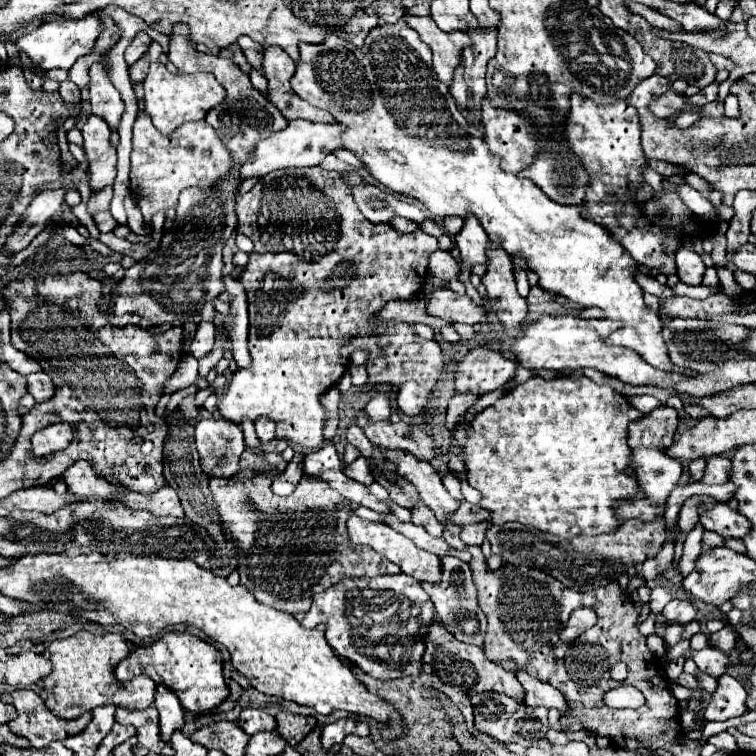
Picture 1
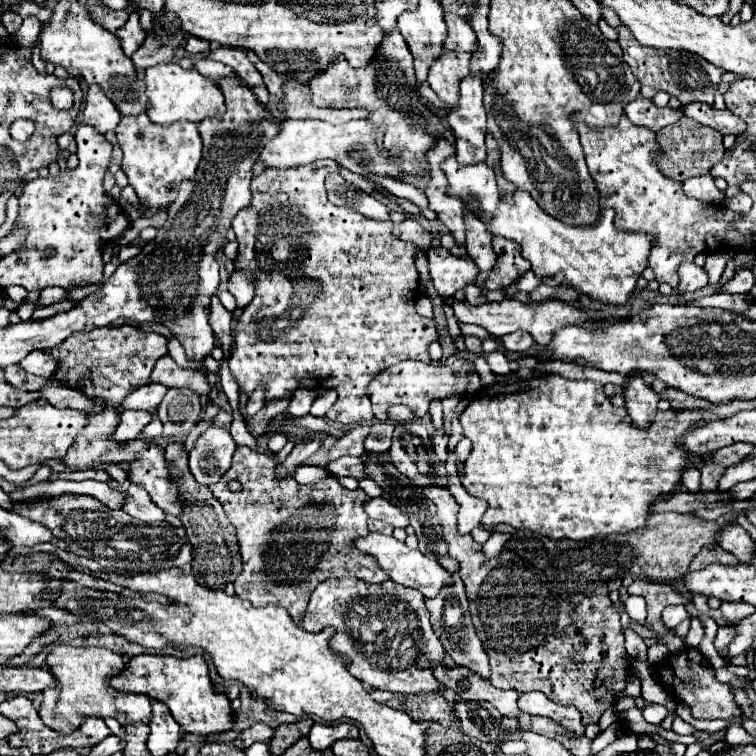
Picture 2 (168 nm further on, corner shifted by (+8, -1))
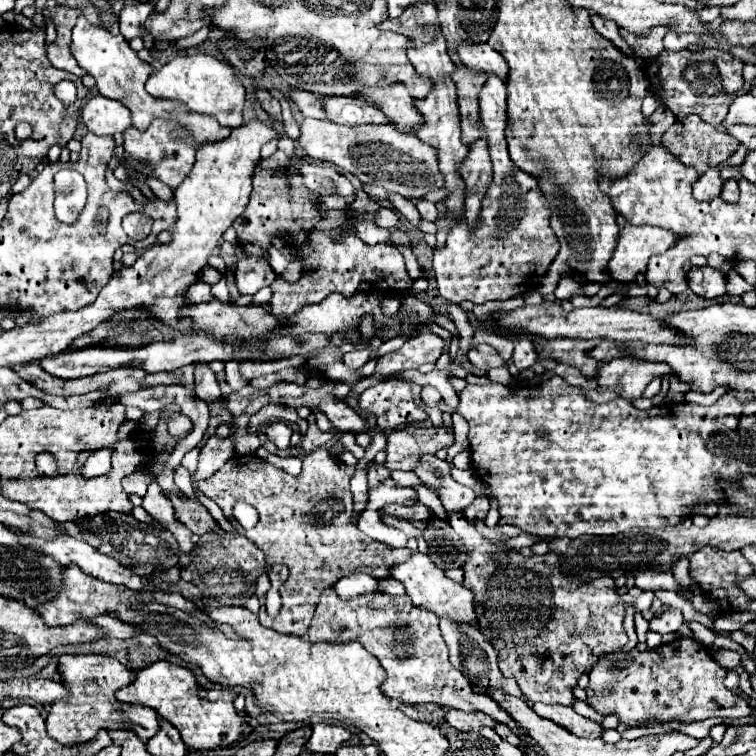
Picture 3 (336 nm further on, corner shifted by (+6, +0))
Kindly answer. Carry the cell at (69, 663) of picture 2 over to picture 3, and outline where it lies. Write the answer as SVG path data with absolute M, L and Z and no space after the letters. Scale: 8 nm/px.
M62 655L58 657L58 671L62 675L64 685L70 689L72 697L68 701L52 703L46 727L48 735L68 743L84 743L90 741L98 729L132 729L142 741L148 741L158 731L158 713L144 705L120 703L114 697L114 691L132 681L132 671L126 669L120 661L108 655Z

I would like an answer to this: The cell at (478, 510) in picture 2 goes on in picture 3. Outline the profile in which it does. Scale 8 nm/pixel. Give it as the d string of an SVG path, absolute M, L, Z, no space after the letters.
M476 497L474 503L468 505L468 507L464 509L464 517L466 517L468 521L472 521L472 523L474 523L474 521L482 521L482 519L486 517L488 509L490 509L488 499L480 499L480 497Z

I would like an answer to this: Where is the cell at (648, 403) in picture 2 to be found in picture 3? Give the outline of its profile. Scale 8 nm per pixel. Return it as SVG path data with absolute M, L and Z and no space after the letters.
M618 357L610 363L598 365L598 383L600 391L606 387L612 387L620 397L628 401L636 401L644 395L646 385L660 375L668 375L668 365L648 363L634 357Z

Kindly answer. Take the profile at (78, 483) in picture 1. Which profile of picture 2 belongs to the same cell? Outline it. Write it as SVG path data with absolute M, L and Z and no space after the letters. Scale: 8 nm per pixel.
M130 486L130 494L126 496L124 512L144 524L158 524L166 520L166 514L150 500L148 492L142 490L142 486Z

